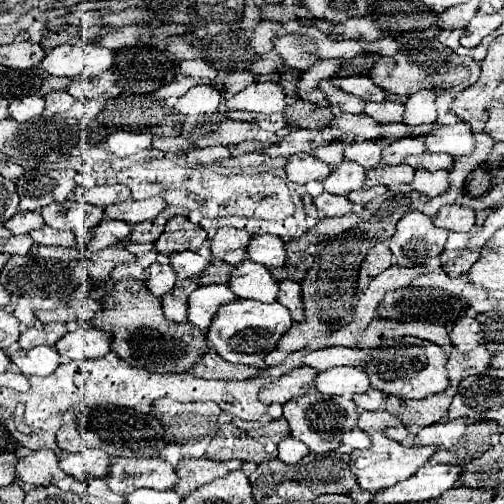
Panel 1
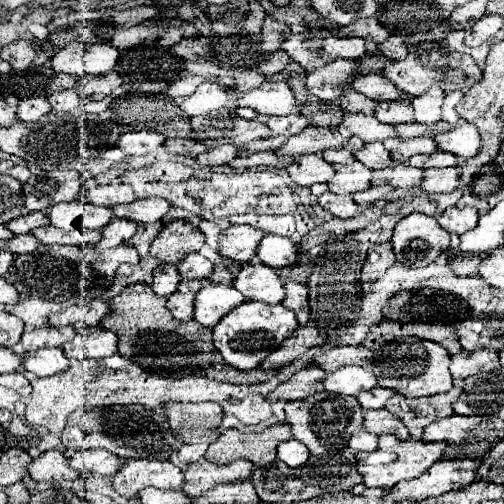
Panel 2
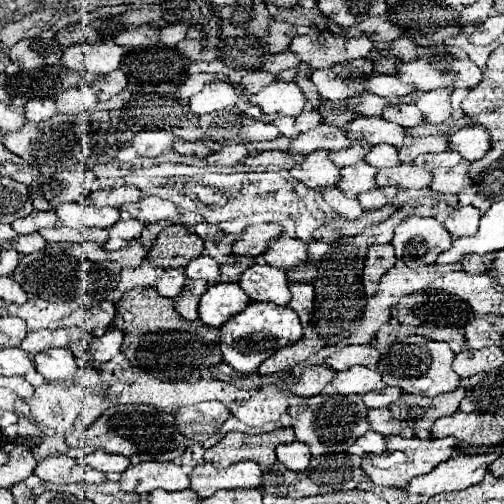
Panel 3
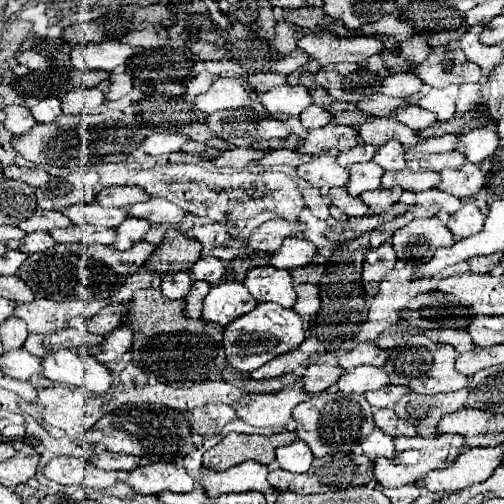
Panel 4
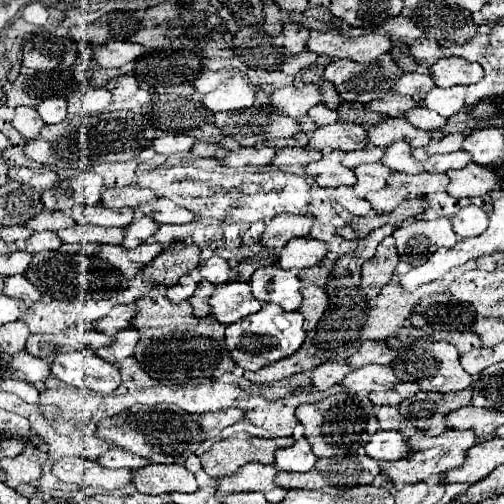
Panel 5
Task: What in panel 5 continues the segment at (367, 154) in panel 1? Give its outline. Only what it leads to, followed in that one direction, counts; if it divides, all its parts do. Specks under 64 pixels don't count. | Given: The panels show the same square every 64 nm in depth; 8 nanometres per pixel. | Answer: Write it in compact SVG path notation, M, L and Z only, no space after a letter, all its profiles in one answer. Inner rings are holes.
M404 142L390 144L384 150L382 162L384 162L384 166L392 168L394 172L406 172L406 174L418 174L420 172L416 168L416 160L412 158L412 148L408 144L404 144Z

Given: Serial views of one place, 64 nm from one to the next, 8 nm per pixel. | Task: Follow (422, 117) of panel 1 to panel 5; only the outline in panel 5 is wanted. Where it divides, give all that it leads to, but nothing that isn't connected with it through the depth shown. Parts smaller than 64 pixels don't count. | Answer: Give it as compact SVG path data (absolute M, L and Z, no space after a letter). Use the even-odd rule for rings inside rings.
M452 86L446 90L434 88L424 96L424 106L438 112L444 118L450 118L452 114L460 112L460 108L464 106L464 94L466 86Z

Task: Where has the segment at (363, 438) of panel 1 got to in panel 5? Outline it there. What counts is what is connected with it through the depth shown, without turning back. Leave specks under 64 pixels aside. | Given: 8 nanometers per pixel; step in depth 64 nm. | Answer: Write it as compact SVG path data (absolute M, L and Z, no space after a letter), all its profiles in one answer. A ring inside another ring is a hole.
M378 430L368 444L364 446L366 454L378 462L384 460L402 460L410 454L410 446L404 440L404 436L400 432L392 432L392 430Z

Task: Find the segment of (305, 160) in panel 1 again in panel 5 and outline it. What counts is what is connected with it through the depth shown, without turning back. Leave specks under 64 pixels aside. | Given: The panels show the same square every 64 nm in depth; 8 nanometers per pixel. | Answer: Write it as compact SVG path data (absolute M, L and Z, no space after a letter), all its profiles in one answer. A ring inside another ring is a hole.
M334 150L322 156L322 160L308 164L304 168L306 176L312 178L318 186L328 186L328 188L336 188L336 186L352 186L356 182L356 176L350 168L342 166L342 156L344 152Z

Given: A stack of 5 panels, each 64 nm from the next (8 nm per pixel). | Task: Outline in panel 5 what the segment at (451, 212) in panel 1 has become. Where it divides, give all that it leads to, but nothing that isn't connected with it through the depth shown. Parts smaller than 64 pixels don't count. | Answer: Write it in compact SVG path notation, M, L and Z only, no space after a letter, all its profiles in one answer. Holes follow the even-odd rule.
M470 204L452 218L452 228L460 238L478 236L488 228L488 214L482 208Z

